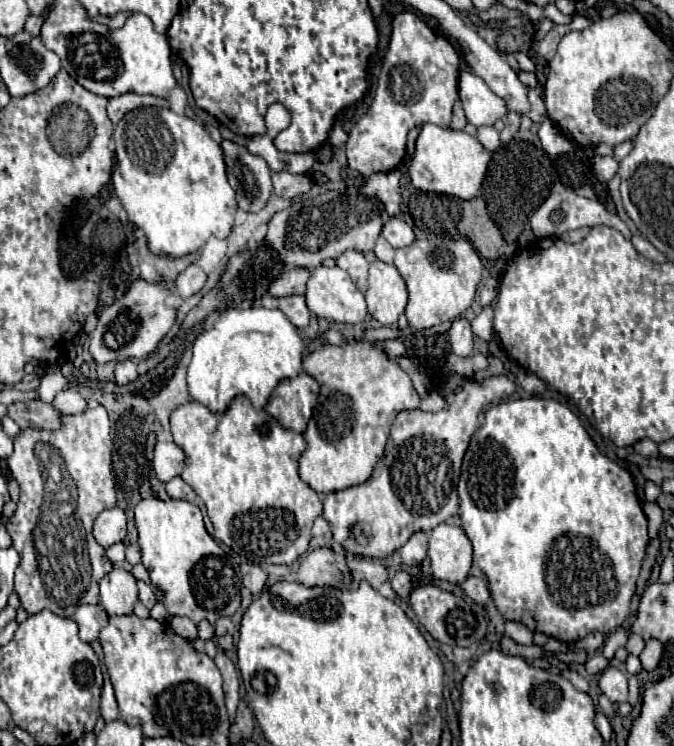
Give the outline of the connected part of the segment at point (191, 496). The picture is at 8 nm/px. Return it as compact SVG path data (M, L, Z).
M174 477L172 481L168 481L168 483L166 483L166 491L168 491L168 495L170 495L172 499L196 501L196 493L194 493L194 489L192 489L188 483L184 483L180 477Z

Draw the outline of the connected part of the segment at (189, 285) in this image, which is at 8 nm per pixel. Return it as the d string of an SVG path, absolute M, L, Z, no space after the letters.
M192 263L186 271L182 271L182 273L176 277L174 283L176 283L178 295L180 295L182 299L186 299L186 297L198 293L198 291L204 287L204 283L206 283L206 273L204 273L196 263Z

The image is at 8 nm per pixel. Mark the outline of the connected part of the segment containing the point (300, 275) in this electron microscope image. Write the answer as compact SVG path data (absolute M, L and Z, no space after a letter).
M288 267L280 277L276 277L270 283L270 293L272 297L286 297L286 295L304 295L306 291L306 281L310 273L308 269L296 269Z

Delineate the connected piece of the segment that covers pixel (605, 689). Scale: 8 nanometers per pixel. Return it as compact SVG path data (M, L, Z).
M608 667L600 673L600 689L602 693L612 701L612 703L624 703L628 697L628 683L626 683L626 675L616 669L616 667Z

